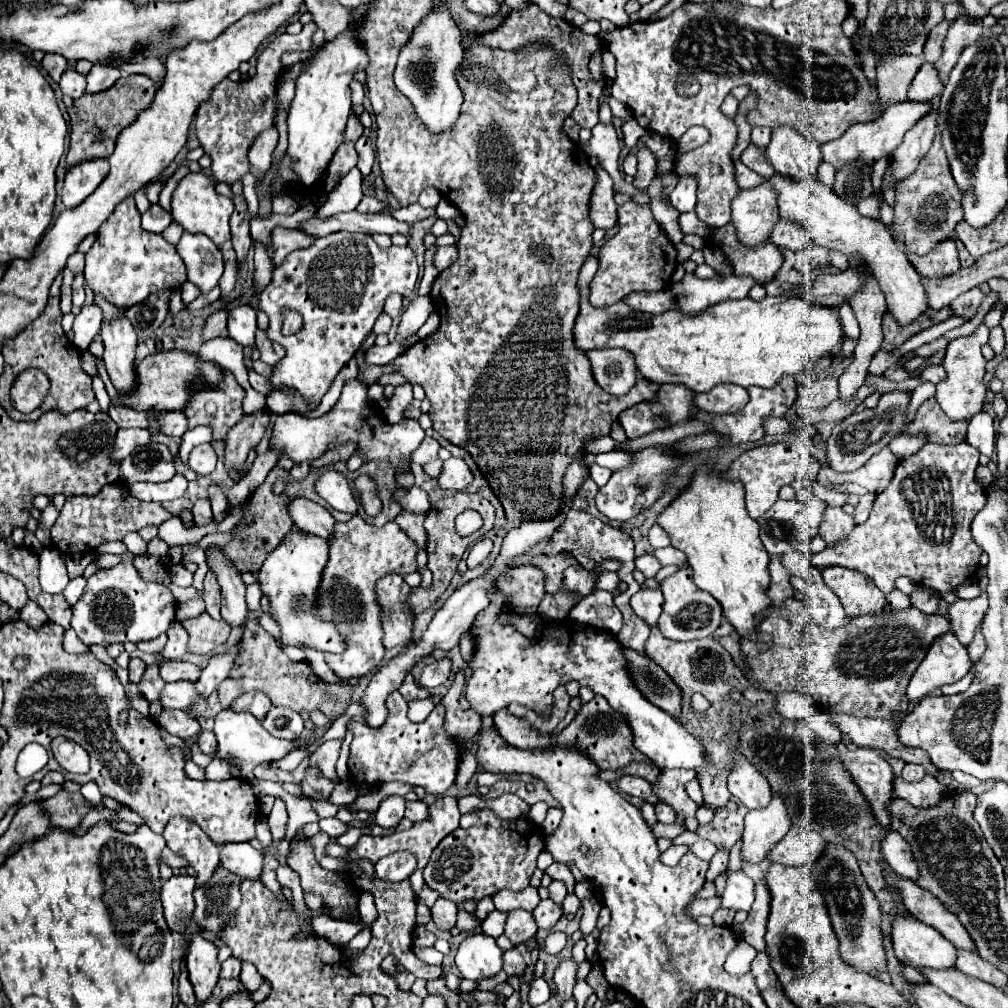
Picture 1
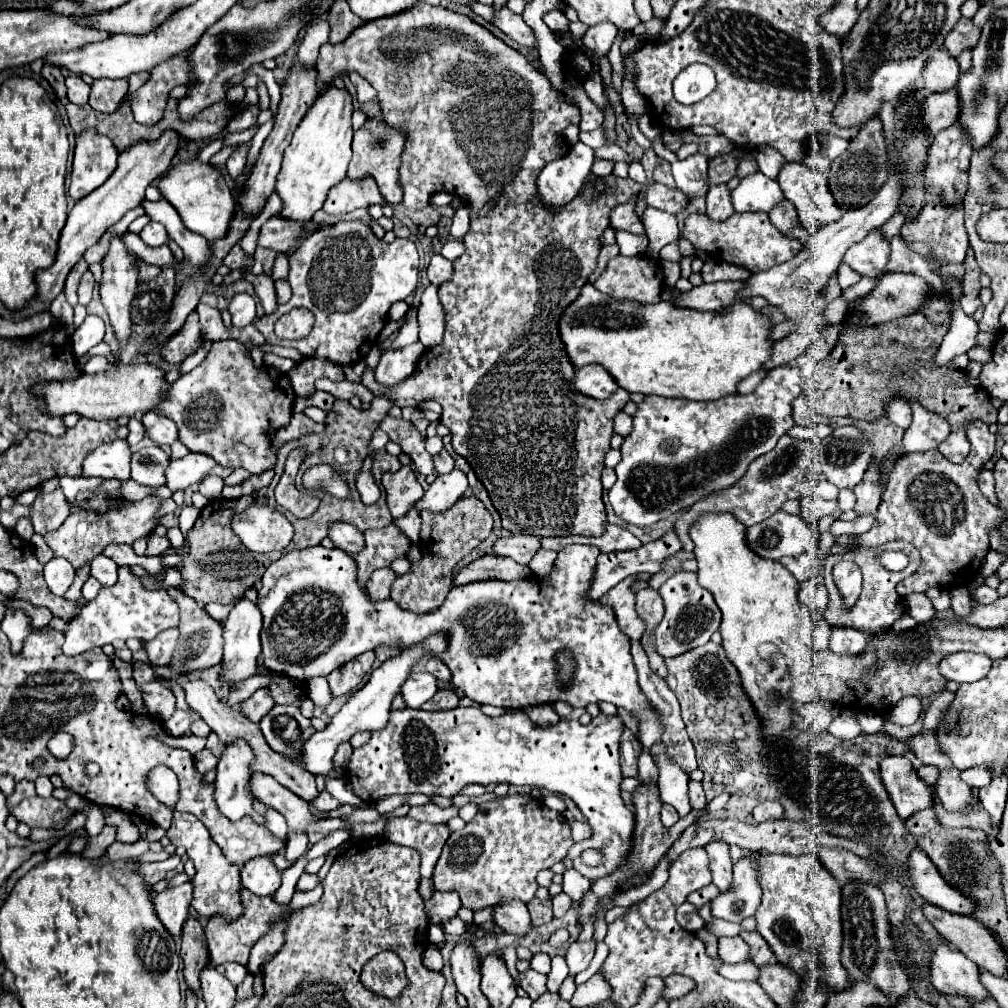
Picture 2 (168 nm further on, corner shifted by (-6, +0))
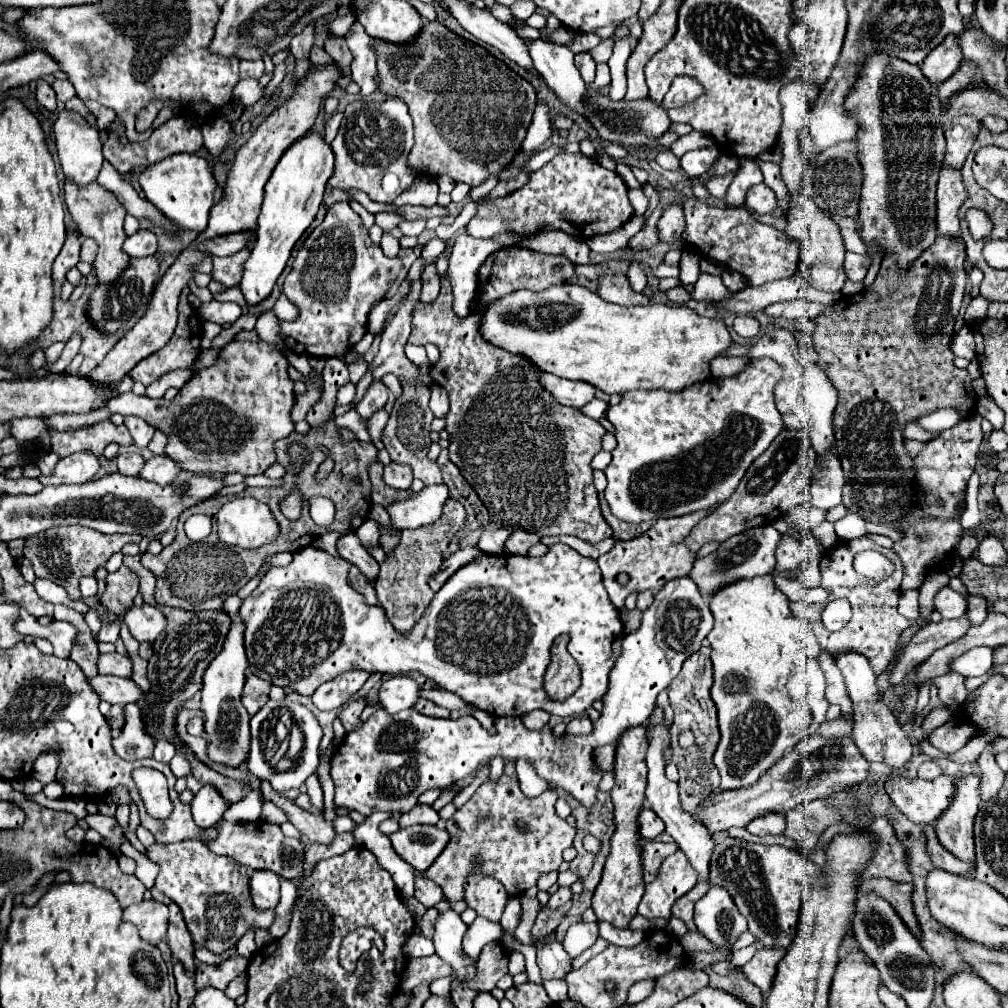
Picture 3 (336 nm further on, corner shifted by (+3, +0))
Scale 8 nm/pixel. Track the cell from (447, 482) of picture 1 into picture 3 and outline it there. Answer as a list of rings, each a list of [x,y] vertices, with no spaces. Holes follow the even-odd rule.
[[[445,484],[425,486],[421,492],[411,494],[405,500],[397,500],[387,506],[391,526],[397,530],[419,528],[435,522],[441,516],[443,504],[449,498],[449,490]]]

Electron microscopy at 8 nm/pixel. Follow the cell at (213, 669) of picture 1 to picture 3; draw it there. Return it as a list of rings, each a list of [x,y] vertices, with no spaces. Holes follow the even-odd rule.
[[[159,740],[159,742],[155,744],[155,754],[153,754],[153,758],[155,758],[155,760],[159,760],[159,762],[165,762],[165,764],[169,764],[173,756],[175,756],[175,746],[173,746],[171,742]]]

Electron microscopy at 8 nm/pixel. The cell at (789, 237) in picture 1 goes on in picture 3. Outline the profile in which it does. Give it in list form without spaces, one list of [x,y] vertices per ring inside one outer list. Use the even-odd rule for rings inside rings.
[[[763,182],[757,184],[755,188],[751,188],[751,192],[747,192],[747,200],[745,200],[745,208],[757,212],[757,214],[771,214],[771,210],[777,206],[777,198],[775,192],[771,188],[767,188]]]

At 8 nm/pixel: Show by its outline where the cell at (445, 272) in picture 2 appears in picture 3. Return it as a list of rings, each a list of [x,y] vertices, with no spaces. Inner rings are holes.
[[[429,264],[423,272],[423,290],[421,290],[421,302],[431,304],[439,294],[439,276],[435,270],[435,264]]]

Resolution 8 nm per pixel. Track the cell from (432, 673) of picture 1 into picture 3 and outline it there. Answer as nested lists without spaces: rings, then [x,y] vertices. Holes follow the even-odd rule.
[[[403,674],[385,680],[379,690],[379,702],[381,702],[383,710],[387,710],[391,714],[395,714],[399,710],[413,708],[417,700],[419,700],[417,682]]]

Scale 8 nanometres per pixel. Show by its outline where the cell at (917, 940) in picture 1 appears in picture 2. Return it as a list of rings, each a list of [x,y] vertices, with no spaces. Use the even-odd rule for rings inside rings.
[[[940,942],[932,950],[926,972],[938,992],[974,1000],[988,996],[988,990],[978,980],[978,966],[948,942]]]

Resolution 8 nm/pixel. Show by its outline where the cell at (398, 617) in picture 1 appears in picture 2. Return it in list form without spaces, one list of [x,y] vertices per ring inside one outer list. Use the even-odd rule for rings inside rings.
[[[380,568],[376,570],[370,580],[368,580],[368,596],[374,602],[382,602],[390,598],[390,588],[392,588],[392,580],[396,580],[396,572],[392,568]]]

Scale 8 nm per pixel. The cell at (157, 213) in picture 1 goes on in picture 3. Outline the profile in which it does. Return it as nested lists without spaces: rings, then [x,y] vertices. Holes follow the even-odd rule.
[[[147,230],[135,232],[123,244],[123,252],[127,252],[127,256],[131,258],[147,258],[153,256],[155,250],[157,250],[157,238]]]

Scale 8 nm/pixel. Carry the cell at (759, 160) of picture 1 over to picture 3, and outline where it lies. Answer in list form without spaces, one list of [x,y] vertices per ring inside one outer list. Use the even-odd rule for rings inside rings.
[[[725,174],[725,176],[721,176],[721,178],[701,180],[701,184],[707,188],[707,192],[709,192],[713,198],[725,198],[731,180],[733,180],[733,174]]]

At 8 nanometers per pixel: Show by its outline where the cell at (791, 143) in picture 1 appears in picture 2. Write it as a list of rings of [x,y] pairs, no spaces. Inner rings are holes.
[[[786,162],[784,168],[780,168],[778,184],[780,184],[784,196],[796,206],[798,216],[800,216],[800,222],[802,222],[802,226],[804,226],[810,234],[818,232],[822,226],[826,226],[826,224],[830,224],[830,222],[840,220],[842,212],[838,210],[836,202],[832,200],[832,194],[828,192],[828,182],[826,182],[826,178],[824,178],[820,172],[812,170],[808,164],[804,164],[804,162]]]

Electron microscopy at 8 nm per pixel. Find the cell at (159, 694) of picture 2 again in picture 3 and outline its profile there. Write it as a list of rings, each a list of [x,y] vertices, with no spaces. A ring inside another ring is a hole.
[[[95,676],[89,680],[91,688],[95,688],[97,696],[101,696],[101,700],[109,702],[109,704],[131,704],[131,702],[139,702],[143,698],[141,688],[129,680],[129,678],[119,678],[119,676]]]

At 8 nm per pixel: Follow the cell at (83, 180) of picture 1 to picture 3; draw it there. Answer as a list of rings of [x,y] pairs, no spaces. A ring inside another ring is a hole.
[[[61,110],[57,114],[57,120],[53,124],[53,132],[55,132],[55,142],[57,142],[57,152],[59,152],[59,160],[63,166],[63,172],[69,180],[77,182],[77,184],[89,184],[91,180],[97,180],[99,168],[103,164],[103,154],[101,154],[101,136],[99,130],[95,126],[89,126],[83,116],[79,116],[77,112],[67,112]]]

